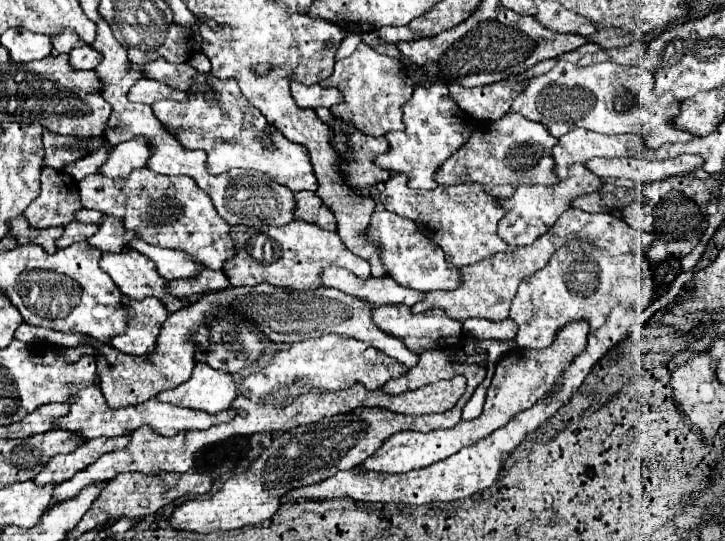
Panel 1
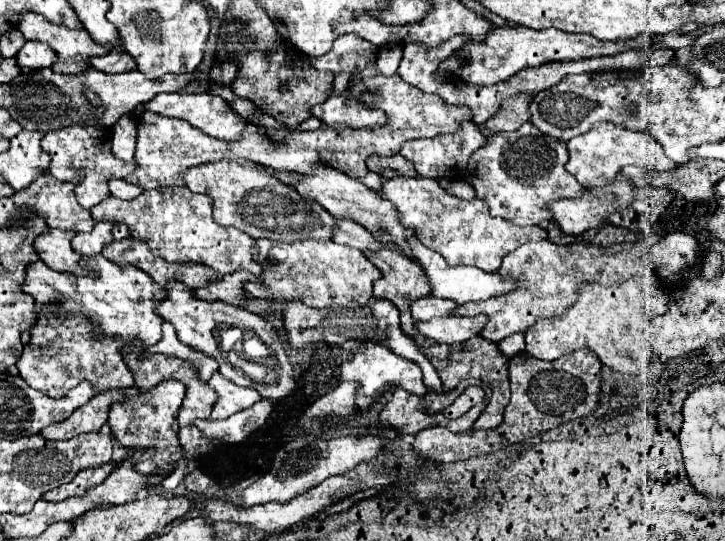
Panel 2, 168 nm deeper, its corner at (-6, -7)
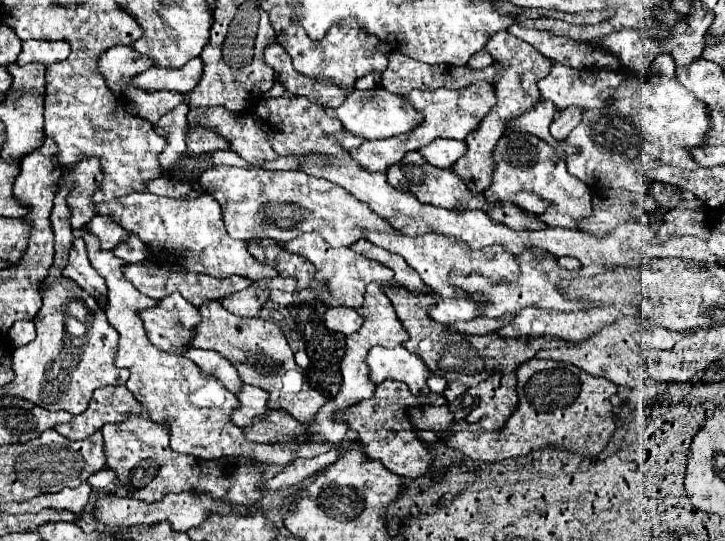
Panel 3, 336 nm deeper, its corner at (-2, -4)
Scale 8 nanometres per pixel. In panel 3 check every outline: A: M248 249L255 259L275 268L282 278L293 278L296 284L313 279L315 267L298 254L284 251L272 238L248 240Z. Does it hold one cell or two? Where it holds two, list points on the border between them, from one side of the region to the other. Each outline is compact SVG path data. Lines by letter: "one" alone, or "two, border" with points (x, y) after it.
A: one

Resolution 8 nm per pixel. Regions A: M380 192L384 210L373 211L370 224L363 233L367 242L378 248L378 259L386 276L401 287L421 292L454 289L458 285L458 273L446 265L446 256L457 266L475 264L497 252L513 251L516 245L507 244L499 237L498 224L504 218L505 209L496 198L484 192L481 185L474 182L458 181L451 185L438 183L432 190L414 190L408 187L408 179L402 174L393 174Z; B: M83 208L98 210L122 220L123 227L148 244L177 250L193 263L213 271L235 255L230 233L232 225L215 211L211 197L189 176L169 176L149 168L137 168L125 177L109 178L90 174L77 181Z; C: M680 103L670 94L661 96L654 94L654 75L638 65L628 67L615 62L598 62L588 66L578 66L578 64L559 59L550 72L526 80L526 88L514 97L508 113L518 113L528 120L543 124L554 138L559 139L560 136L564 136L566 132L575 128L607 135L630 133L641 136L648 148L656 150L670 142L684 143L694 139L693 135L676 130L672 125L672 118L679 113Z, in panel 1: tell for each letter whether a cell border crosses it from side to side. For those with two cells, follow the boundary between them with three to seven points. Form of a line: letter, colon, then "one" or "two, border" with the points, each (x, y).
A: two, border (384, 210), (392, 211), (410, 219), (446, 255)
B: one
C: one

